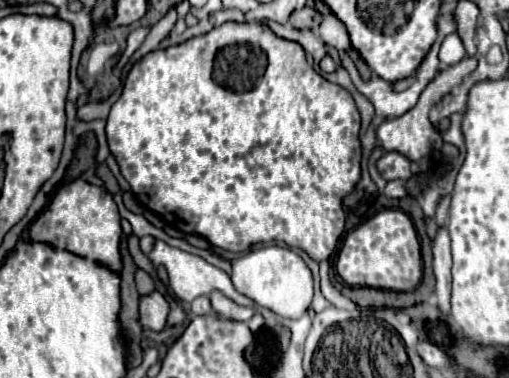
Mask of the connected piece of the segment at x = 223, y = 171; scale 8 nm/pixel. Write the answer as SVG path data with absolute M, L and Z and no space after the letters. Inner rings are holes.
M224 23L206 35L188 39L168 49L156 49L154 53L148 53L128 73L124 91L120 99L112 105L106 121L110 151L116 157L124 179L130 183L132 193L138 197L138 201L142 201L144 207L148 207L154 213L170 215L174 219L188 223L192 227L192 233L206 237L212 245L222 247L226 251L240 253L248 251L250 245L256 243L284 241L290 247L304 249L318 263L328 259L336 251L338 241L344 233L346 217L342 211L342 199L348 193L352 193L352 189L360 181L362 147L358 133L360 113L356 109L352 95L344 87L334 85L326 81L322 75L318 75L308 65L306 53L298 43L280 39L266 25L256 23Z

